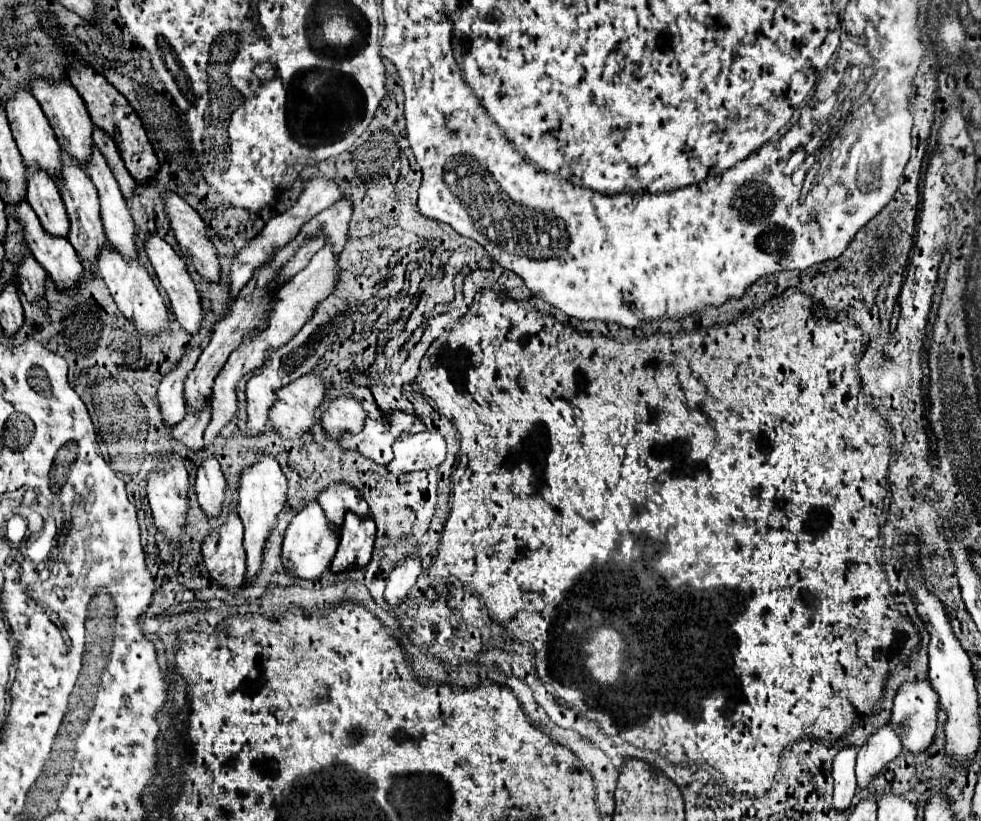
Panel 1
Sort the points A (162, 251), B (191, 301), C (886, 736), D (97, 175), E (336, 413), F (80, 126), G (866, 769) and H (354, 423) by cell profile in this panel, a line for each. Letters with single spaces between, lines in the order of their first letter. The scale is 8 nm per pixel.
A B
C G
D
E H
F

